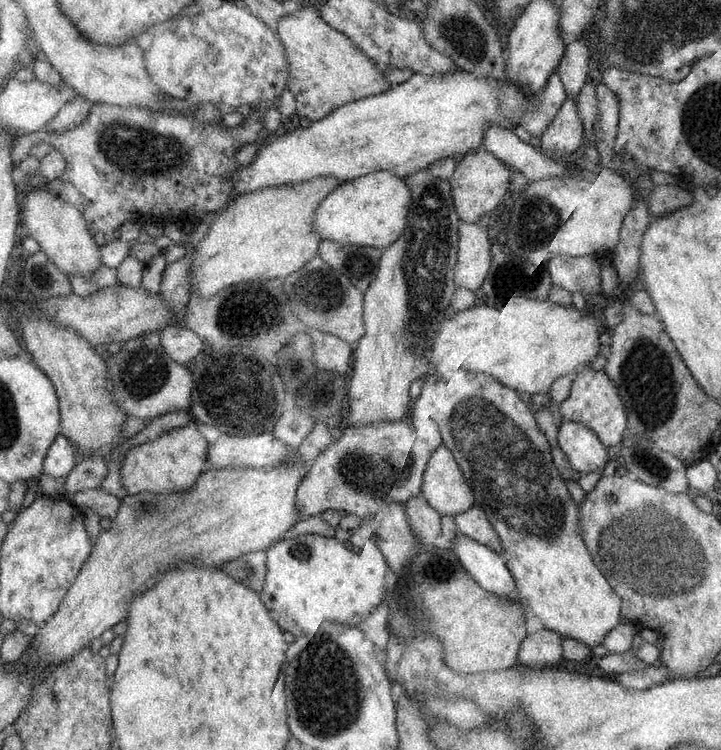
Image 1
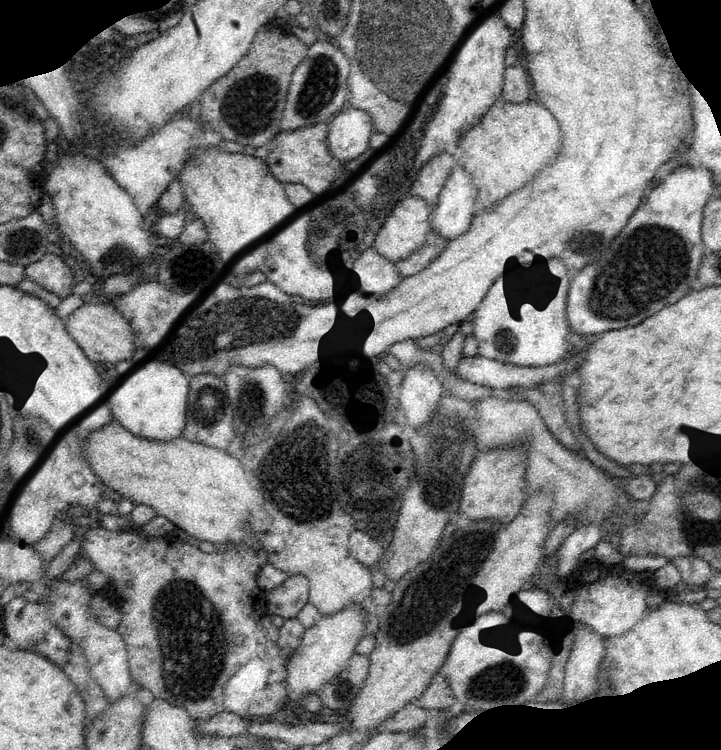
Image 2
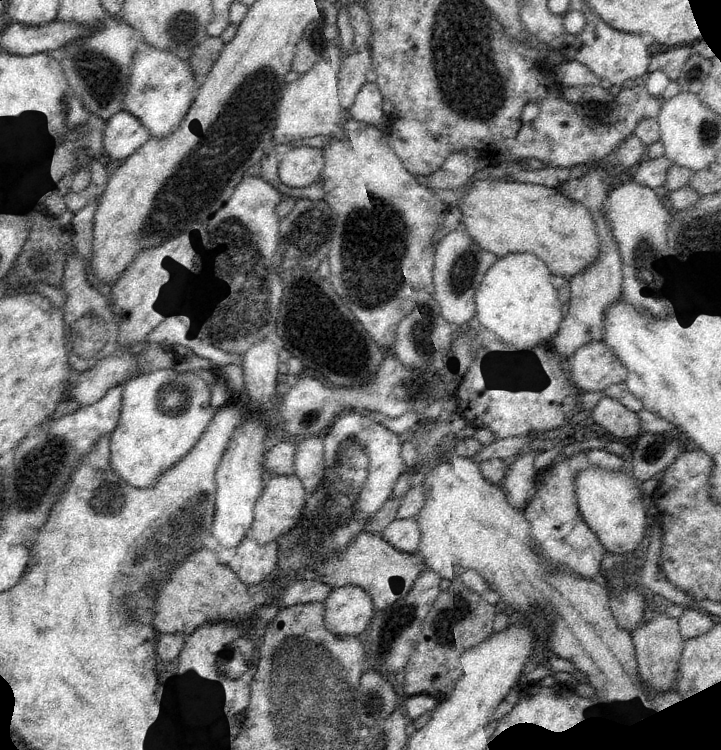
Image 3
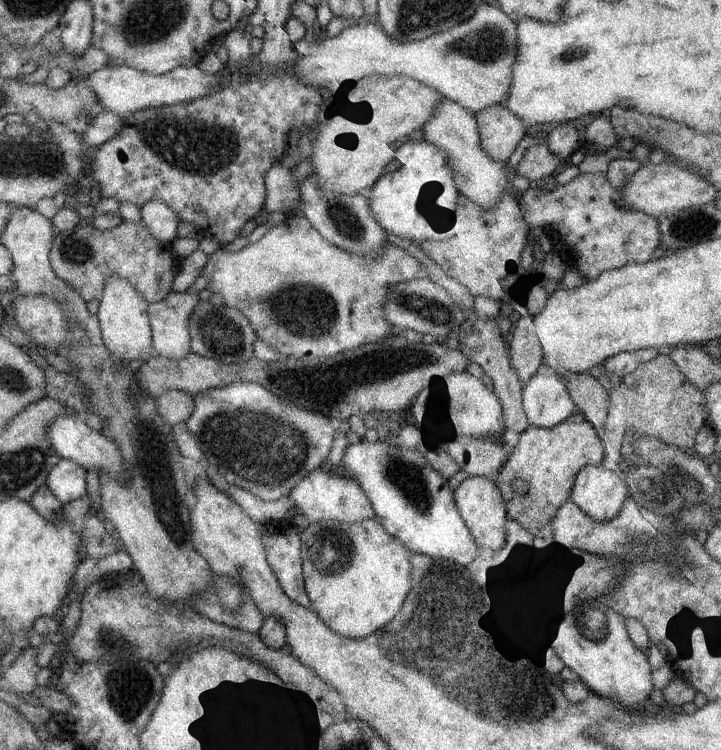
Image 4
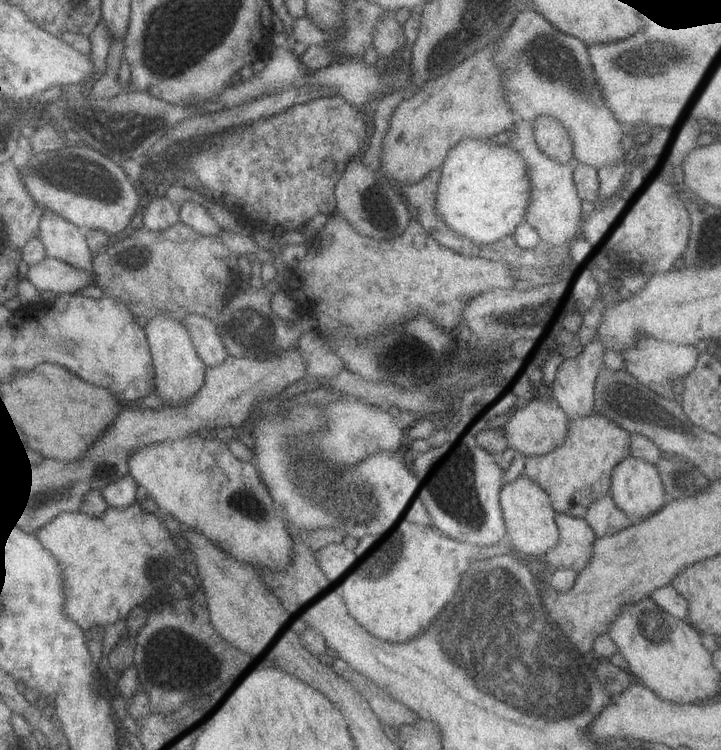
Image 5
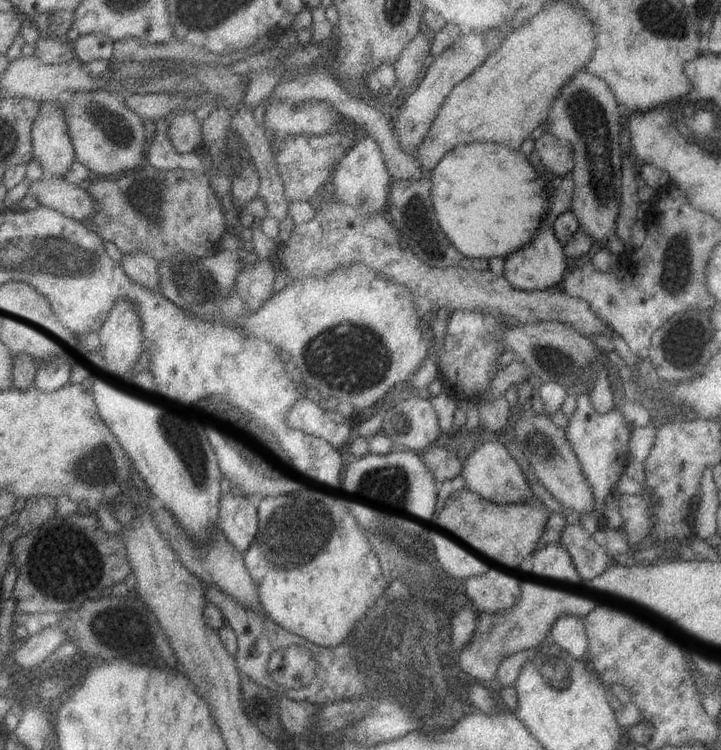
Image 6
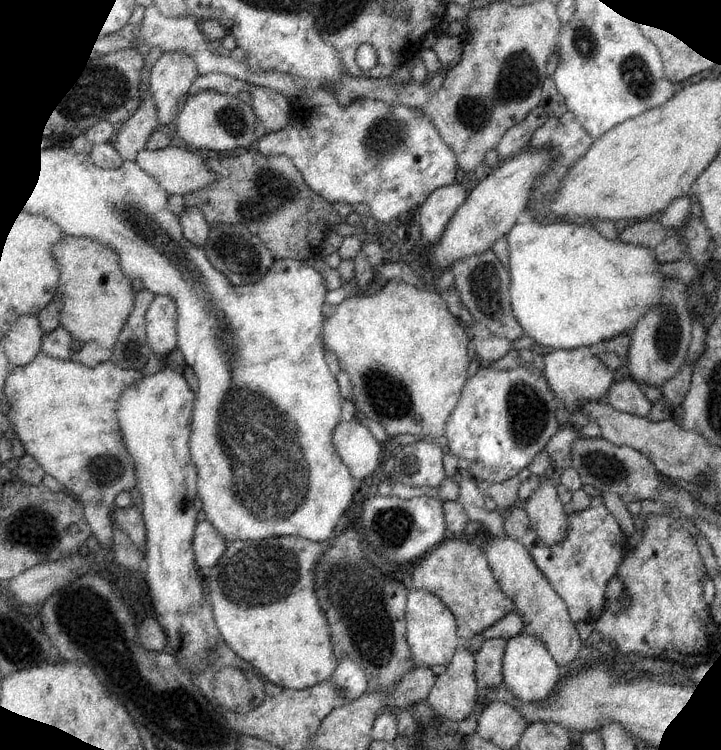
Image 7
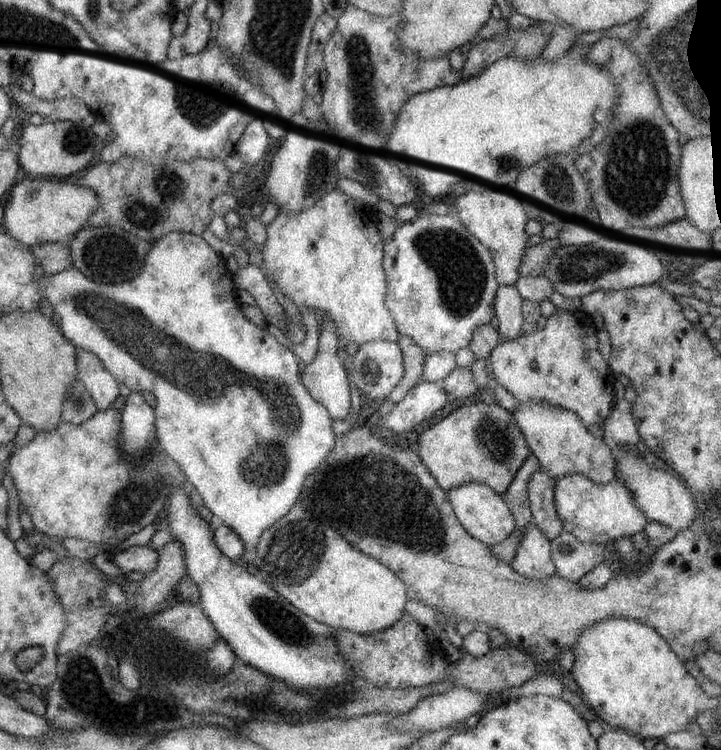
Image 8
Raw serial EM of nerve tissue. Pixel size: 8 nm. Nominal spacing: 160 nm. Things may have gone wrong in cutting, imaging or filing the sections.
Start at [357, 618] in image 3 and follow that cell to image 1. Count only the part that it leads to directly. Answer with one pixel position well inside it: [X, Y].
[586, 454]

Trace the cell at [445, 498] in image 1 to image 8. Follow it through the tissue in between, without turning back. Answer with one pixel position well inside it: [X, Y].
[483, 511]

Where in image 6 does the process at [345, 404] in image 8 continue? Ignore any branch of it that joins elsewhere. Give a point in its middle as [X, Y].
[326, 424]

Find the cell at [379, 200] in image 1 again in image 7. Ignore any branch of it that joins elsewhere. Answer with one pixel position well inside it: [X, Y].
[571, 287]

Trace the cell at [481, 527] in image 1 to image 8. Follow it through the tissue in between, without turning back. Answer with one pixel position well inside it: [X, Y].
[534, 560]

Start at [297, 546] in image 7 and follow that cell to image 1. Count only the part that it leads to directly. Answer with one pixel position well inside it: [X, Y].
[313, 586]

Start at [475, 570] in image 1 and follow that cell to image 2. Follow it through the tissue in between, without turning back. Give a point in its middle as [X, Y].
[453, 217]

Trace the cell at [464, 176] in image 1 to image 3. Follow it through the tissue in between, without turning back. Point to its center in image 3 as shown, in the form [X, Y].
[595, 367]

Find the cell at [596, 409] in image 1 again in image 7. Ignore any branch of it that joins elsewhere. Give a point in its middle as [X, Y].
[457, 573]

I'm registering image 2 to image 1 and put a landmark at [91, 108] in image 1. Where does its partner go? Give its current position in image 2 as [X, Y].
[175, 709]

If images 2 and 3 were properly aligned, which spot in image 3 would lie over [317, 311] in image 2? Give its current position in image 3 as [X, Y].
[354, 406]

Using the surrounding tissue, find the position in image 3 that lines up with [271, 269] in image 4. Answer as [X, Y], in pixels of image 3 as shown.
[396, 208]

